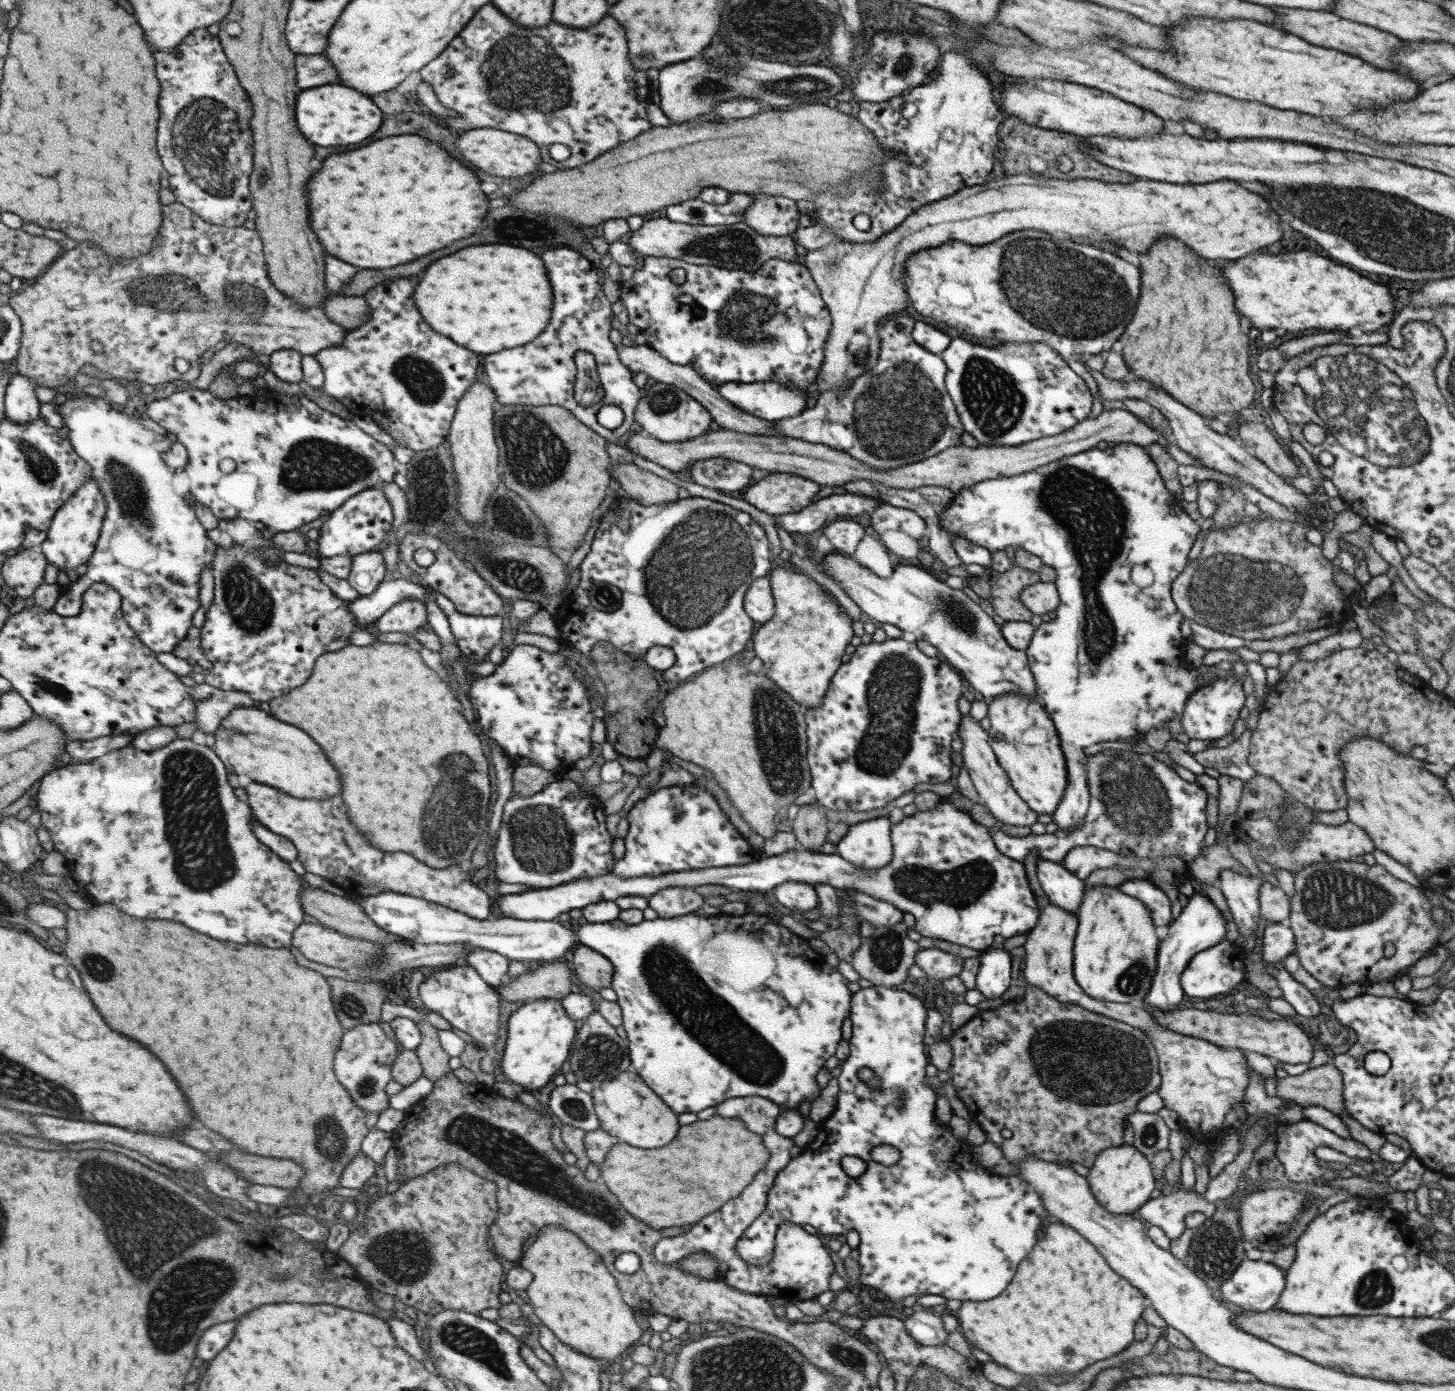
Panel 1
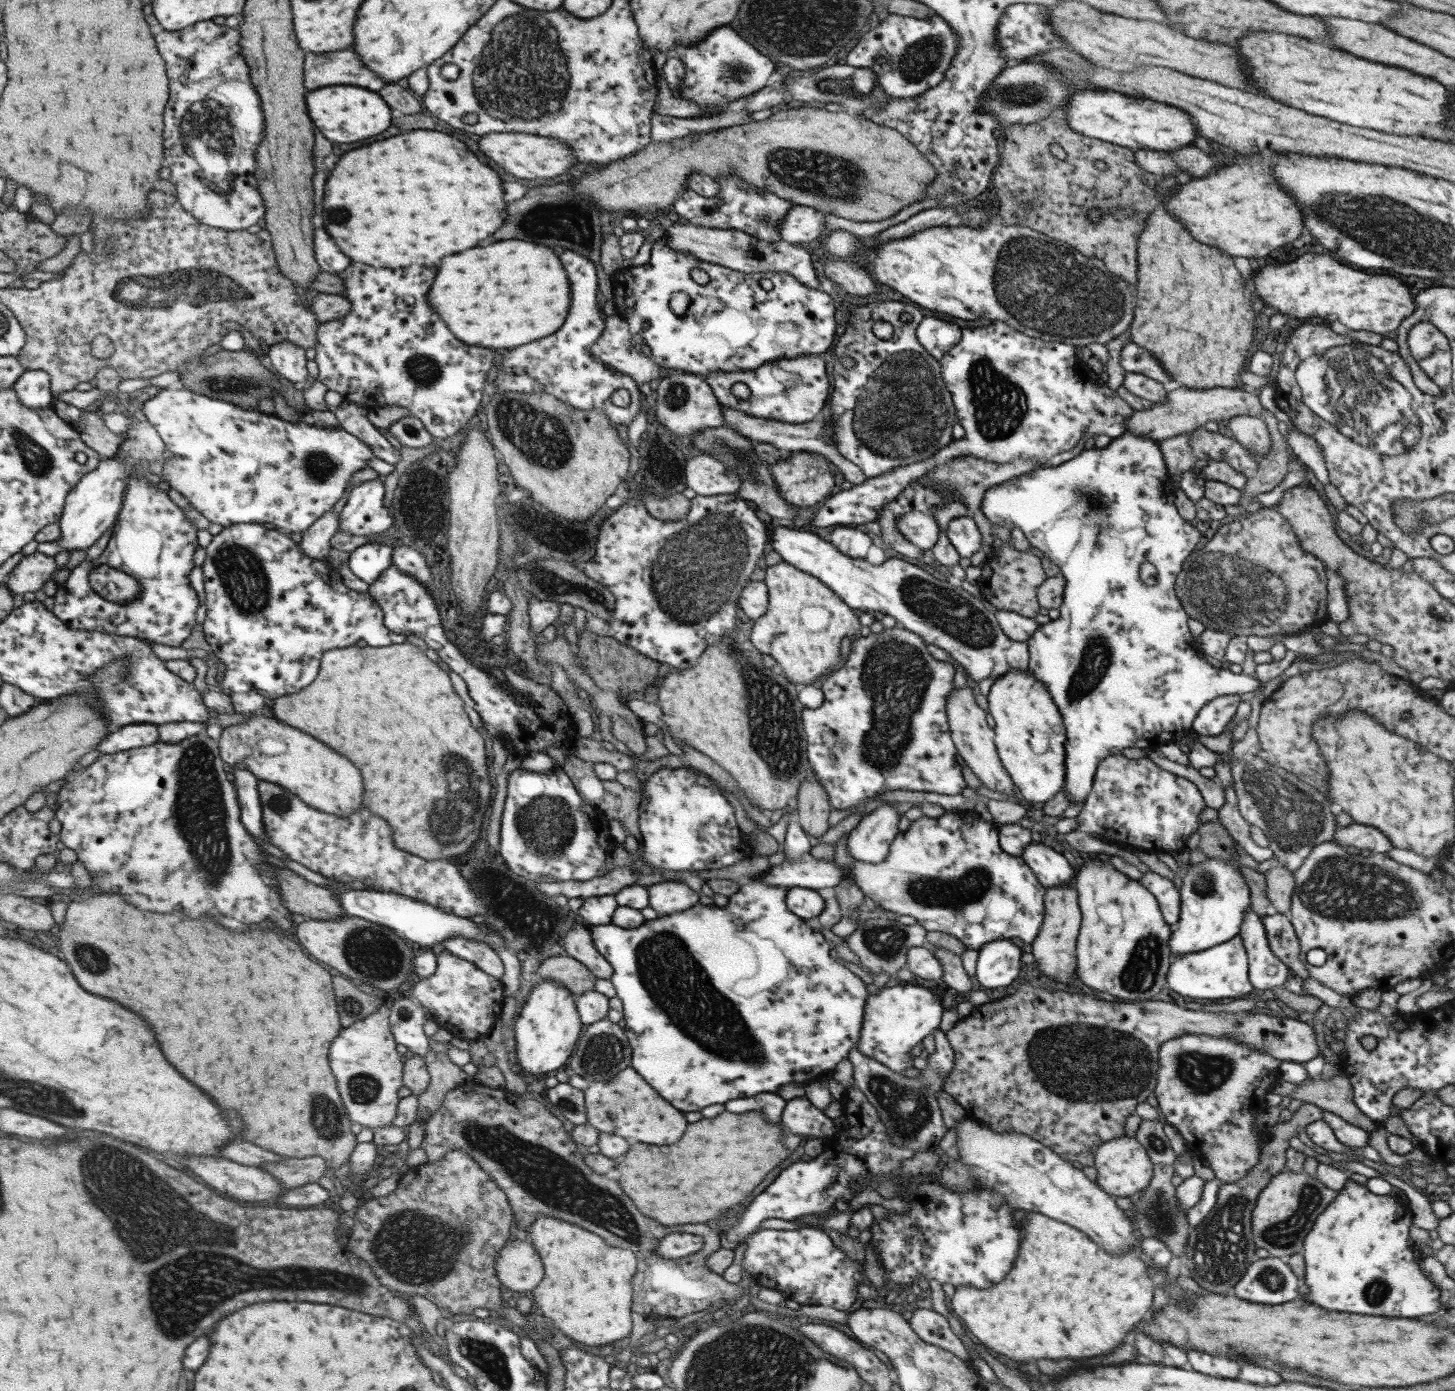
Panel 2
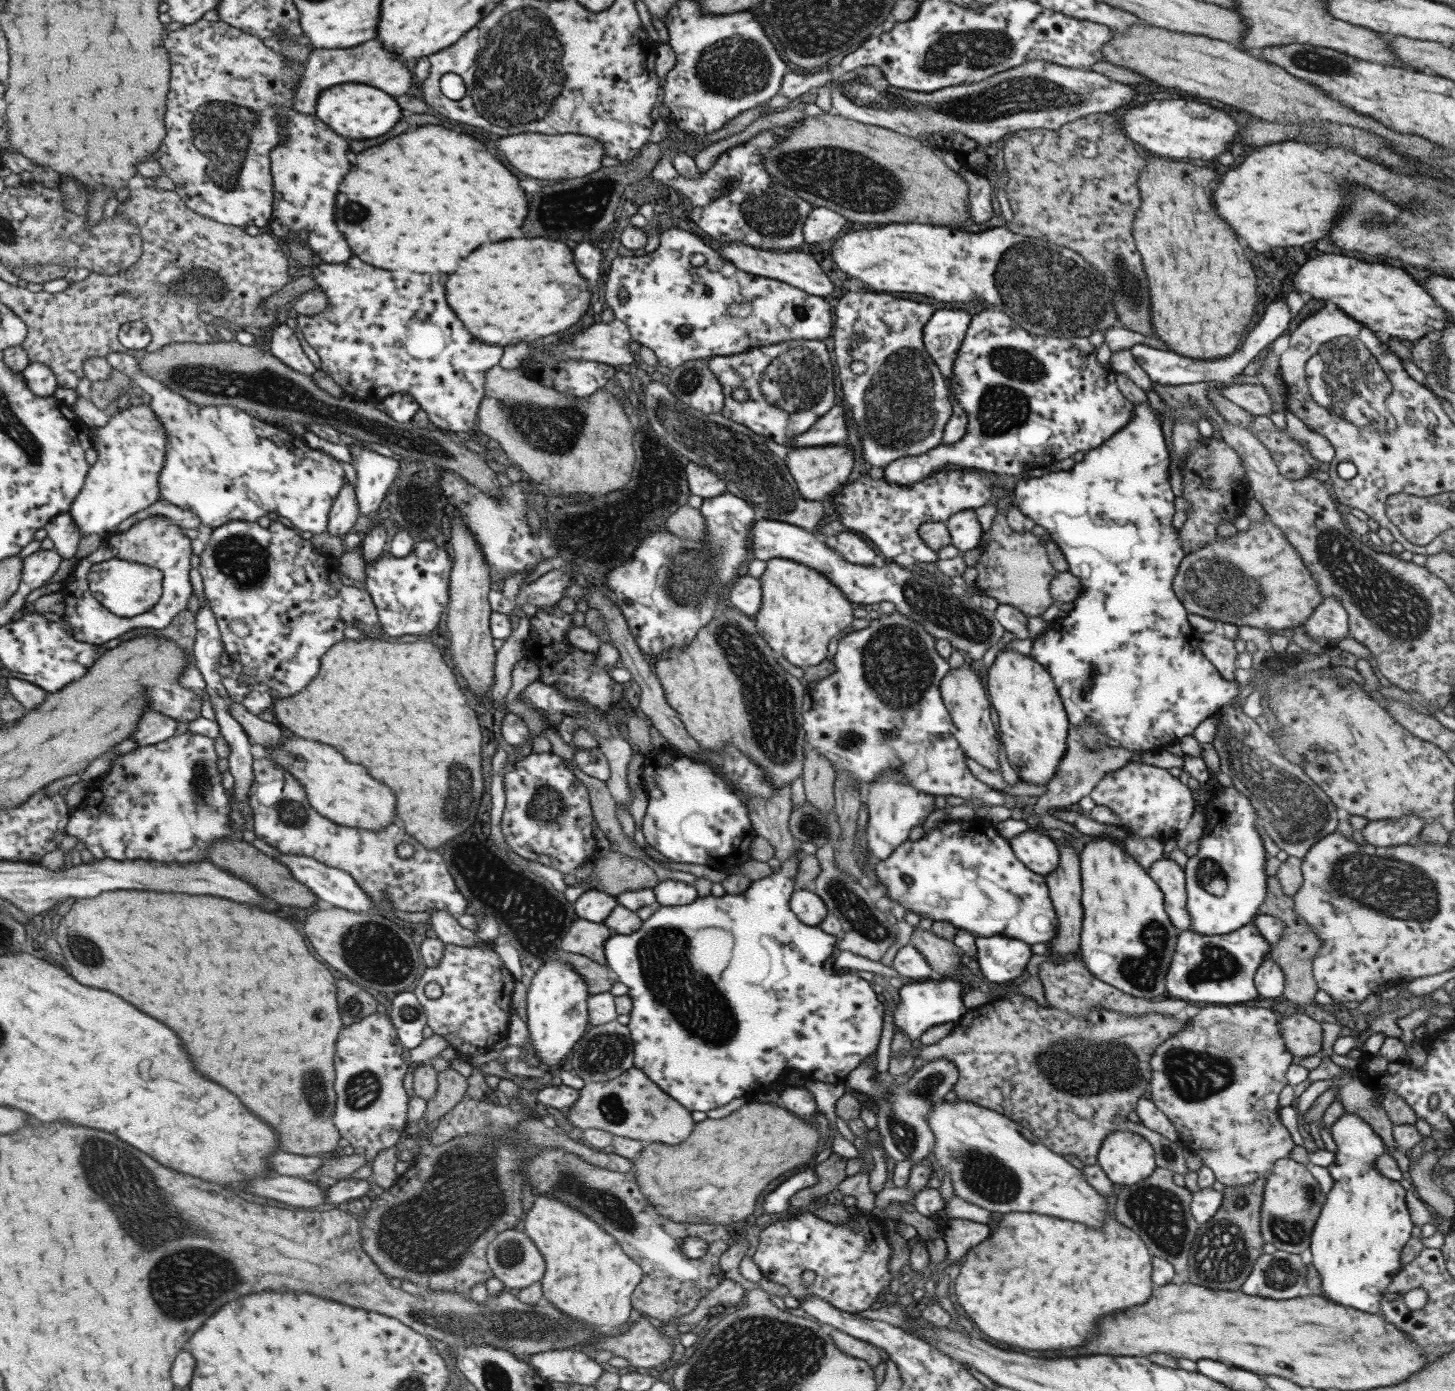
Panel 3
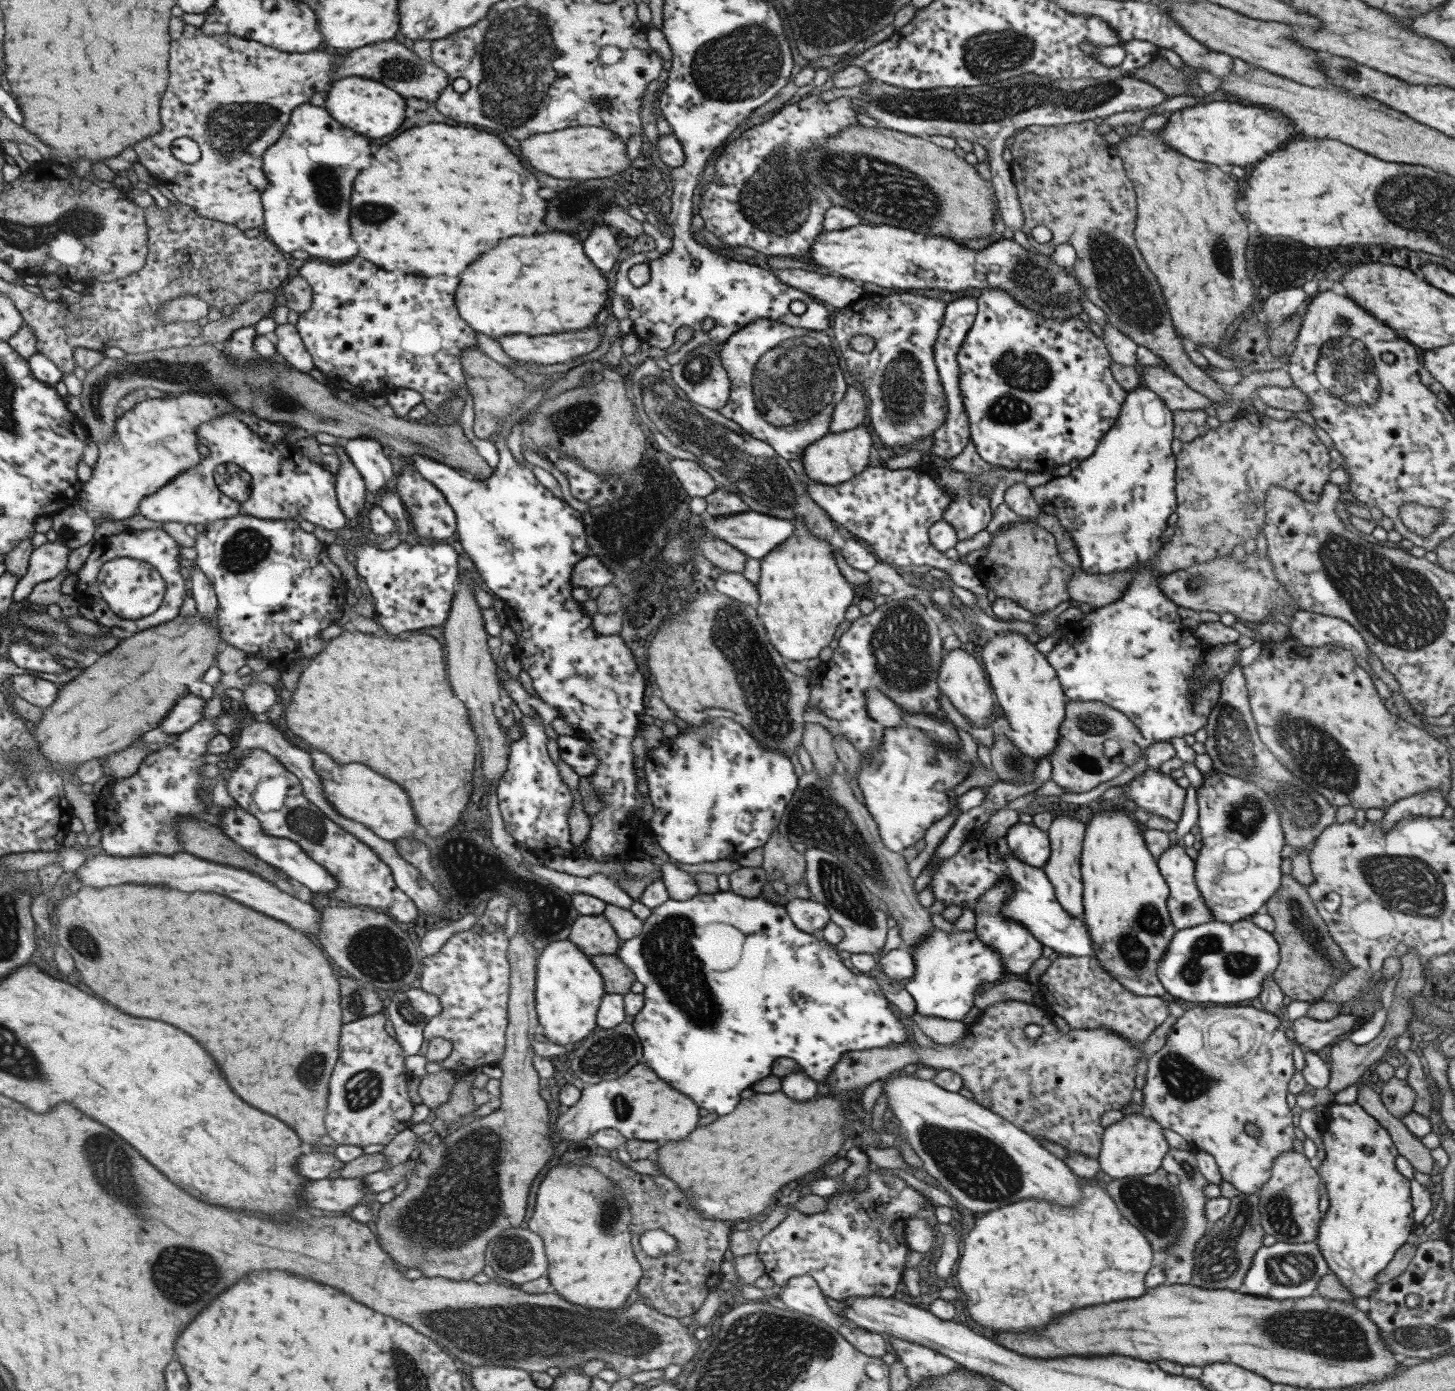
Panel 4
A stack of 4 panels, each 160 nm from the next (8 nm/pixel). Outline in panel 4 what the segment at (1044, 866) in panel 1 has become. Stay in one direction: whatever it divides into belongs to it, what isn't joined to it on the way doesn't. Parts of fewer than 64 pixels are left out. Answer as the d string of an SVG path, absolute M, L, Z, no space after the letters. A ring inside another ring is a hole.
M1017 822L1004 834L1010 855L1029 866L1043 868L1050 856L1048 833L1037 829L1032 823Z

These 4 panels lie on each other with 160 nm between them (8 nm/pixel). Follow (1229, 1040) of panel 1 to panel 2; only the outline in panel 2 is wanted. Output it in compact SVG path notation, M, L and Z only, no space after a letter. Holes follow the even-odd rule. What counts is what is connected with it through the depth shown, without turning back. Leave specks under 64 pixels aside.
M1016 983L1015 991L1009 996L1001 999L989 1000L979 1007L975 1007L966 1017L958 1019L957 1022L945 1032L951 1053L954 1057L954 1067L950 1072L950 1077L945 1081L945 1092L950 1094L966 1113L966 1117L985 1124L995 1130L995 1132L1015 1132L1030 1136L1038 1140L1043 1146L1050 1148L1063 1160L1079 1162L1082 1166L1094 1166L1095 1149L1106 1140L1111 1140L1124 1135L1125 1119L1134 1113L1137 1104L1154 1092L1156 1084L1156 1072L1158 1070L1158 1052L1164 1042L1183 1035L1209 1035L1214 1037L1231 1037L1240 1043L1246 1044L1249 1048L1263 1052L1275 1058L1275 1060L1285 1062L1297 1062L1304 1064L1315 1058L1318 1054L1318 1045L1315 1043L1315 1034L1311 1025L1302 1023L1300 1020L1288 1018L1288 1016L1267 1016L1254 1015L1251 1013L1207 1013L1195 1012L1195 1010L1181 1010L1175 1004L1155 1001L1136 1001L1112 1003L1083 993L1066 993L1065 991L1049 992L1040 988L1036 984Z

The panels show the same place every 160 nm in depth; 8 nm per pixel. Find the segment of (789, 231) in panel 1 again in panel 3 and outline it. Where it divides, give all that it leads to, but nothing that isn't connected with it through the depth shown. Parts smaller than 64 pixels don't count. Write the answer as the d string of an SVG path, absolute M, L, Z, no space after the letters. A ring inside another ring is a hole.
M814 206L803 222L801 236L810 245L815 242L823 242L839 234L845 222L846 220L839 213Z

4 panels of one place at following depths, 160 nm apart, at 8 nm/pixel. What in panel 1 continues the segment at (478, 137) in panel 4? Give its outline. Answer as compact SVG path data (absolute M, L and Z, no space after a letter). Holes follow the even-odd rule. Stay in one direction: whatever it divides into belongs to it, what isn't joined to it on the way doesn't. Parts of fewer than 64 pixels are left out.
M409 134L383 138L369 146L325 158L321 170L315 172L315 176L311 178L311 184L307 184L307 196L309 196L309 204L311 204L311 228L315 228L319 242L323 244L323 248L327 248L327 254L331 254L337 260L343 260L351 266L359 266L359 268L391 268L395 264L405 264L405 262L421 258L429 252L435 252L437 248L445 248L459 238L471 236L475 232L475 228L479 226L479 222L483 220L483 216L487 214L487 196L479 190L479 180L475 178L475 174L469 168L465 168L459 160L451 158L443 148L439 148L439 144L429 142L421 136L409 136Z

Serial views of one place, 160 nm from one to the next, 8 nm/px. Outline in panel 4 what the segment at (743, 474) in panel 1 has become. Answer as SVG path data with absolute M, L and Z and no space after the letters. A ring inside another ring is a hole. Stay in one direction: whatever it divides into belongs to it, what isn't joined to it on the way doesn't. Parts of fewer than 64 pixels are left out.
M675 457L671 460L671 470L677 476L677 480L681 482L680 485L683 490L689 496L704 498L718 488L717 482L696 461L683 460Z

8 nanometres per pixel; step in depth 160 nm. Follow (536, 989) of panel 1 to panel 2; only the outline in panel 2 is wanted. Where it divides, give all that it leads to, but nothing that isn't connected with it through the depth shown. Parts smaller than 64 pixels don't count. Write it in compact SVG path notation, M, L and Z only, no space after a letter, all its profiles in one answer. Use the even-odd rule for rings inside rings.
M569 955L551 956L538 967L537 973L543 980L562 984L573 996L594 990L595 977L580 962Z

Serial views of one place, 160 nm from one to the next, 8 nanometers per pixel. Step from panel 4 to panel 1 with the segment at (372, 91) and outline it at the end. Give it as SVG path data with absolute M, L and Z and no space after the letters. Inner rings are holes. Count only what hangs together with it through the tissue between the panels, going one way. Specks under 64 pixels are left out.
M327 84L327 88L309 88L298 95L298 106L295 108L299 116L299 128L311 144L317 146L347 146L357 144L377 132L381 126L381 112L371 98L345 86Z

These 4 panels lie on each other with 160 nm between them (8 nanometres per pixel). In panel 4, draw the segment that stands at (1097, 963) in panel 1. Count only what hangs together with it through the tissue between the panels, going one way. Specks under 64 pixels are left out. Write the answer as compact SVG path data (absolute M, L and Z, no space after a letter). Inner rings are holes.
M1123 808L1099 810L1092 814L1087 826L1084 827L1079 859L1084 910L1082 919L1094 946L1093 956L1104 971L1137 996L1166 998L1166 990L1155 976L1155 969L1176 928L1171 924L1166 909L1167 883L1156 865L1157 858L1146 847L1142 833L1141 825Z

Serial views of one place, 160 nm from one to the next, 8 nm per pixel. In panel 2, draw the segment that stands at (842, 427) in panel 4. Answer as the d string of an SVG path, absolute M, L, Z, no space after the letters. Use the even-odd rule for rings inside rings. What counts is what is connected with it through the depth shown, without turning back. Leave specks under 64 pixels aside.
M720 404L720 409L722 410L724 427L746 436L750 441L772 444L775 448L780 450L780 454L798 451L820 454L822 457L825 457L833 467L836 467L844 474L844 480L847 480L847 482L853 485L861 484L866 479L866 476L860 471L860 468L855 466L852 462L849 462L844 456L841 456L838 450L832 445L830 432L823 419L810 420L801 424L787 424L775 420L755 418L744 412L739 412L734 408L722 406L722 404Z

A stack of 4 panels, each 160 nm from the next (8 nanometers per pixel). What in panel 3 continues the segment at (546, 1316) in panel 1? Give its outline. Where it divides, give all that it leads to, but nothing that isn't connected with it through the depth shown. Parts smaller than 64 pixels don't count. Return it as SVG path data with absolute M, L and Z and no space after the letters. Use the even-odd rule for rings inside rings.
M538 1196L533 1201L521 1224L544 1260L544 1273L539 1281L545 1300L595 1332L619 1329L630 1320L630 1296L639 1284L642 1270L621 1252L615 1238L607 1236L583 1213L548 1196Z

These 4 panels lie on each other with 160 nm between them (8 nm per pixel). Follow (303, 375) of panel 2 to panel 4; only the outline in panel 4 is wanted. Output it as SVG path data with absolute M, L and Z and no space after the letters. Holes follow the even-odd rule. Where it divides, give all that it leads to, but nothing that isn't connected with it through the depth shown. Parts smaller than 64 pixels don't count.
M285 323L276 326L273 337L278 352L286 356L291 367L303 373L308 373L315 368L310 354L303 346L303 339L296 324Z

